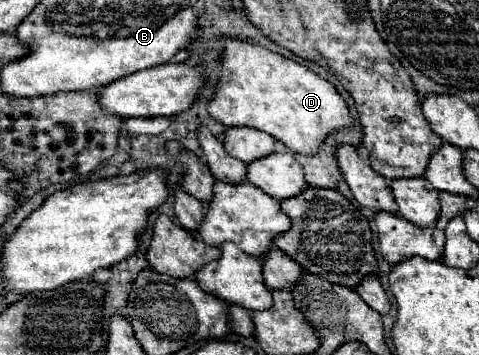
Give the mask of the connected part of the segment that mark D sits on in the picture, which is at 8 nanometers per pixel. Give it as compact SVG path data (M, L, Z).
M224 38L222 78L208 112L224 126L248 126L270 134L298 154L314 156L318 146L336 130L352 128L352 116L344 98L310 68L246 40Z

